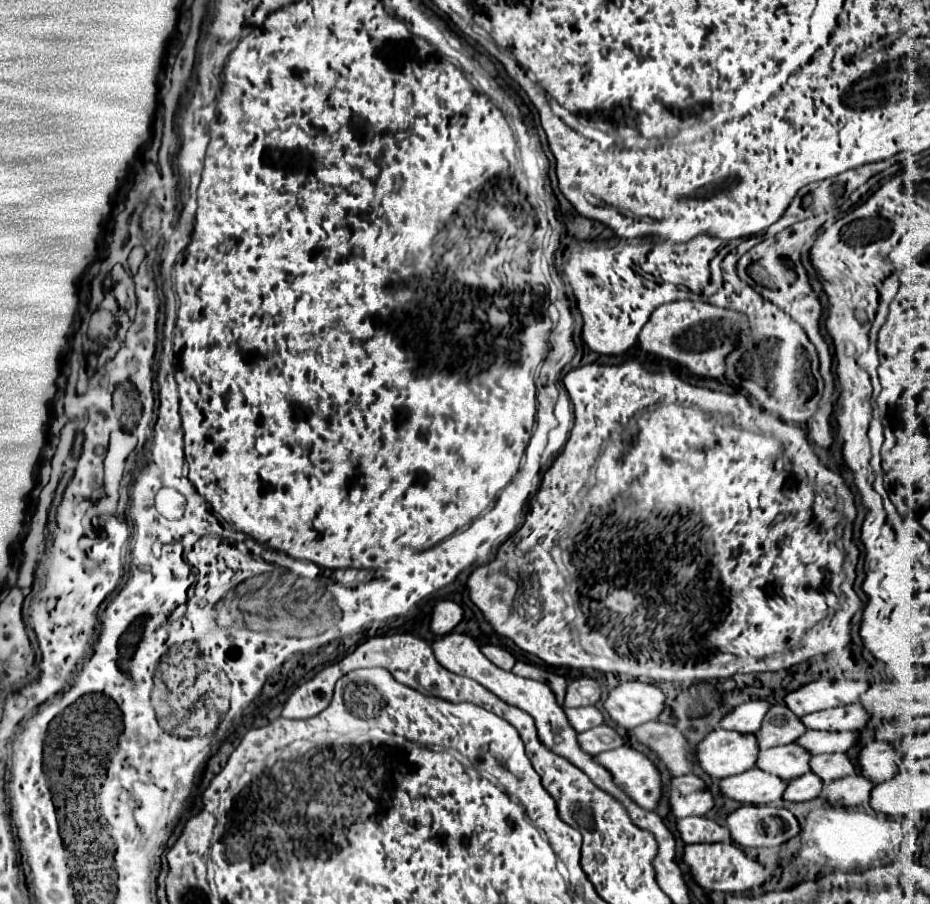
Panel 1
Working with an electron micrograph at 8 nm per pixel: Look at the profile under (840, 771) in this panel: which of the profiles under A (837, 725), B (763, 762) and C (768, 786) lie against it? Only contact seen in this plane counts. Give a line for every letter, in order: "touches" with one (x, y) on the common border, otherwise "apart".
A: apart
B: touches (808, 763)
C: apart

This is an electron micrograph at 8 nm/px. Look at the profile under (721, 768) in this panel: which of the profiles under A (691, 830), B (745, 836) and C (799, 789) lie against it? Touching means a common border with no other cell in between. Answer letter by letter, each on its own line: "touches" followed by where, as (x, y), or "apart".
A: apart
B: apart
C: apart

